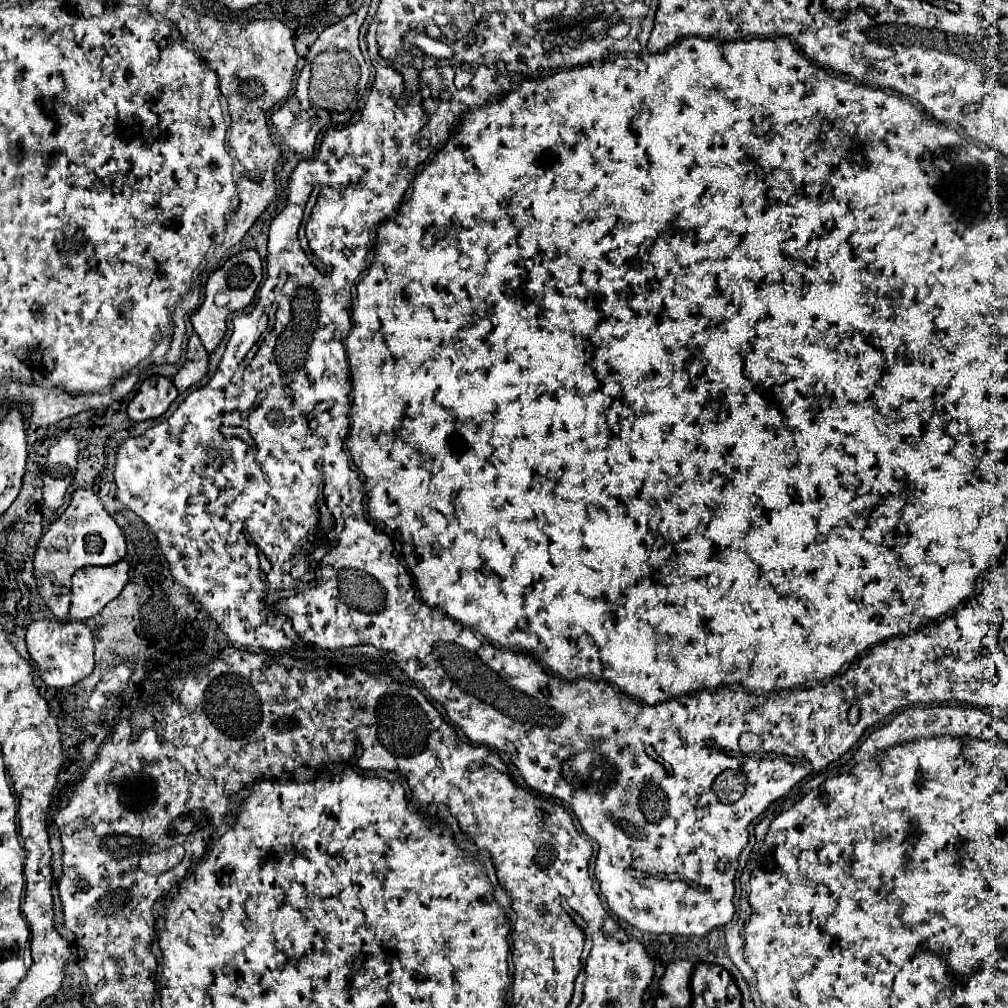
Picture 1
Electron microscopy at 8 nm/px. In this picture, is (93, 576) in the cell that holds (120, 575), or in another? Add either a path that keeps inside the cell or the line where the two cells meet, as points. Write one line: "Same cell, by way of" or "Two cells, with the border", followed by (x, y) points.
Same cell, by way of (120, 576)

